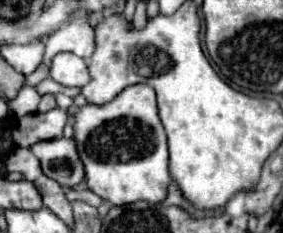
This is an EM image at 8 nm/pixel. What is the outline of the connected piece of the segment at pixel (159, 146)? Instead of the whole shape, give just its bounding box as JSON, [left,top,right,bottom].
[74,85,170,205]

